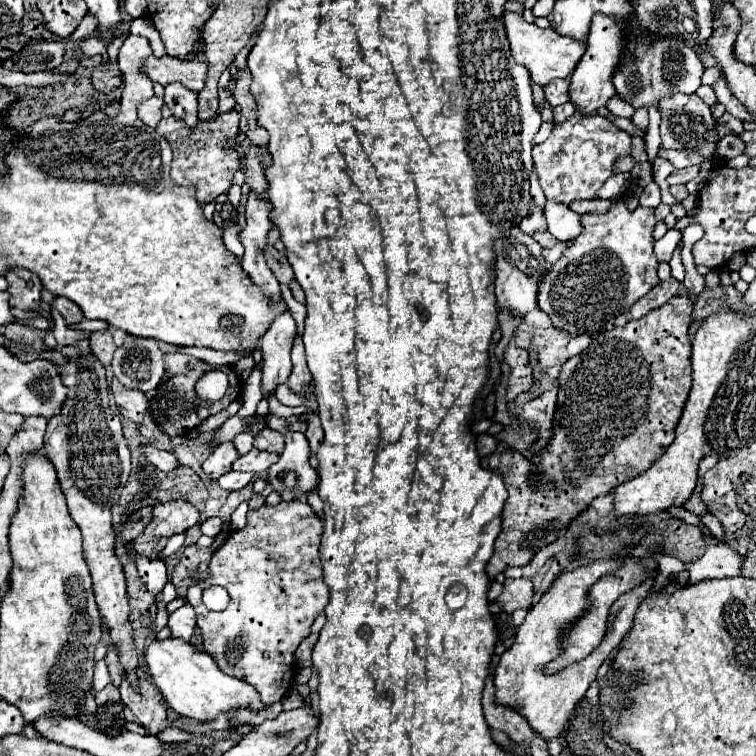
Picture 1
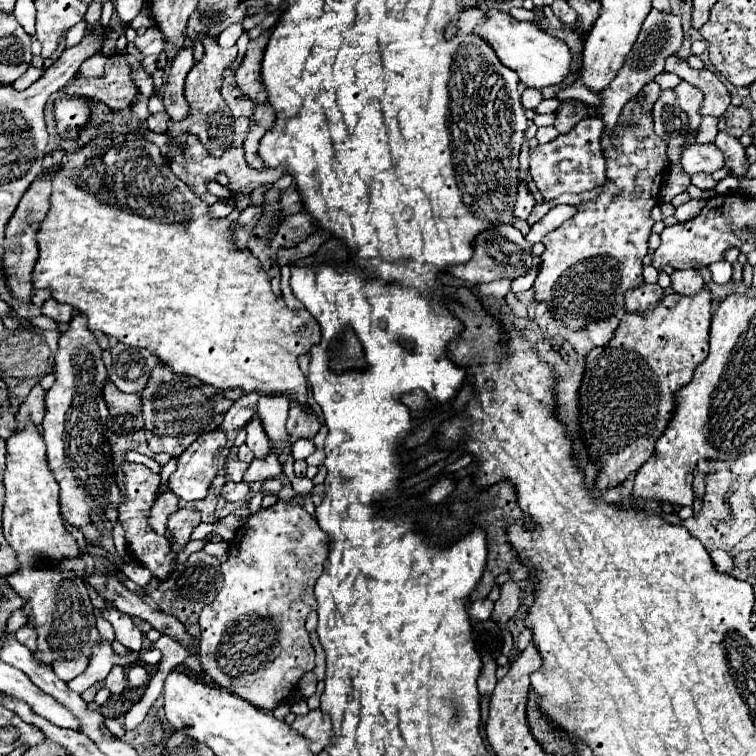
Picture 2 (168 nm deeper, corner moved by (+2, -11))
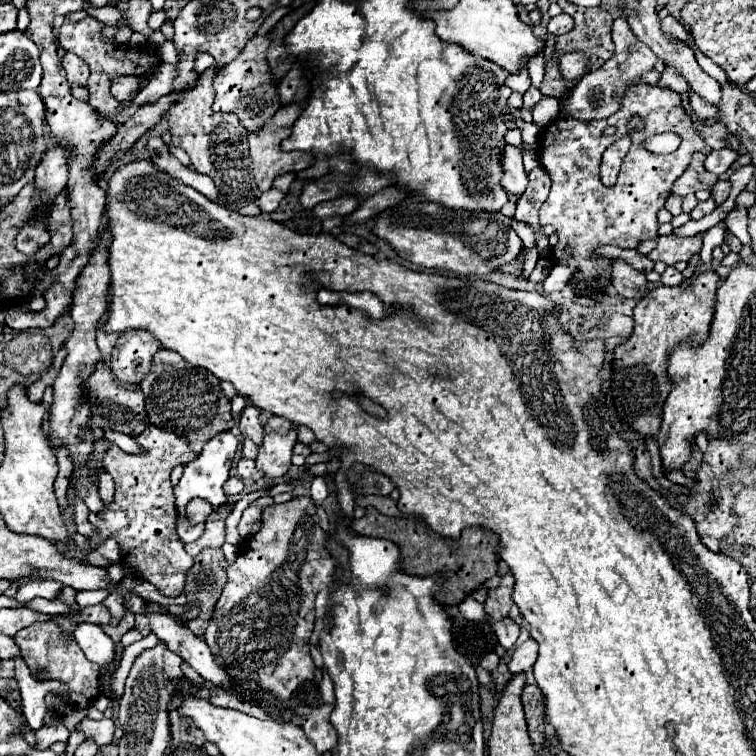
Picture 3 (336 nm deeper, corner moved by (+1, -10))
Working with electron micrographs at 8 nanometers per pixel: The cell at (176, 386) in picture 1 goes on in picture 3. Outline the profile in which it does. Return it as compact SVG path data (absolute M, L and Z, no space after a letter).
M160 348L156 352L152 370L148 376L144 376L140 388L146 396L148 420L164 430L188 436L190 448L196 454L200 454L208 438L214 438L216 434L226 432L234 426L230 400L224 396L220 380L214 374L208 374L208 370L188 366L188 362L180 358L180 354L168 348Z

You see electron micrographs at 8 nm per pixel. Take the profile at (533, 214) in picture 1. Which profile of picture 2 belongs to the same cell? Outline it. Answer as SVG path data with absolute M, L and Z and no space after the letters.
M519 185L519 195L517 195L517 203L515 203L515 217L527 221L527 217L533 213L535 207L535 199L533 195L525 189L525 185Z

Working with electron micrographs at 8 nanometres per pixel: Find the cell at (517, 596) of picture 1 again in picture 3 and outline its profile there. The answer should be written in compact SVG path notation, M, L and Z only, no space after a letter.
M508 572L500 578L498 588L488 590L488 598L484 602L484 610L490 618L502 620L508 616L512 608L512 588L514 588L514 576Z

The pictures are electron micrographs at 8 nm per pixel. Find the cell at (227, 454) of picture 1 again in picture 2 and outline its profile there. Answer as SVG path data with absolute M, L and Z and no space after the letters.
M229 453L229 455L227 455L227 459L225 459L225 467L223 467L225 479L231 479L231 481L241 481L241 477L243 477L243 473L245 473L245 469L247 469L247 467L249 467L247 463L239 461L233 453Z

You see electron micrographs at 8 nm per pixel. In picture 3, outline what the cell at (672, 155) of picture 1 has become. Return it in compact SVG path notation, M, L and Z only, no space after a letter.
M722 148L722 150L712 150L708 156L706 156L706 162L704 162L704 166L706 166L706 170L708 172L712 172L712 174L722 174L722 172L726 172L736 160L740 158L740 154L736 152L736 150L732 150L732 148Z

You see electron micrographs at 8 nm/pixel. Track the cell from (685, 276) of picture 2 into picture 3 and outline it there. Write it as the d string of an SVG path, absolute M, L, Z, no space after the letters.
M666 266L664 274L660 276L660 282L666 286L678 286L682 280L684 280L684 276L674 266Z

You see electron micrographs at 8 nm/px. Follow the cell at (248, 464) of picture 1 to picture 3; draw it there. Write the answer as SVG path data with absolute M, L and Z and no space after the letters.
M280 416L268 418L264 422L264 440L256 458L256 468L266 474L266 478L280 478L291 466L292 448L298 442L296 426Z

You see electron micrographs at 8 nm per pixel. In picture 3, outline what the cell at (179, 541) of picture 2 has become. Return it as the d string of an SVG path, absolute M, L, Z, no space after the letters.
M194 498L188 506L186 506L186 516L192 524L198 524L198 522L206 522L206 518L214 512L212 504L210 502L204 502L202 498Z

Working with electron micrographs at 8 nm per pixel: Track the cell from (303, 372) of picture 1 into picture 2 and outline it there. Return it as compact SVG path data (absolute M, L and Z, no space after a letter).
M295 401L291 403L289 419L287 419L287 431L291 435L291 441L297 441L299 437L313 439L313 435L319 431L319 427L321 427L319 417L311 407L303 407Z

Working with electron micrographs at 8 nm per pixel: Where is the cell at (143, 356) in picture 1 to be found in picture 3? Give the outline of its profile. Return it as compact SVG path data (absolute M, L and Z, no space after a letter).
M126 330L112 352L112 372L120 382L138 384L148 374L160 342L146 330Z

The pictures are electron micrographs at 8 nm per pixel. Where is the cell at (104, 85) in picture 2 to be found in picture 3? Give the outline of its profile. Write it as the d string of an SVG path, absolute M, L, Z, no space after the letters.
M66 52L62 56L62 66L68 74L68 82L78 82L82 86L86 86L86 80L88 80L88 70L86 70L86 64L72 52Z

